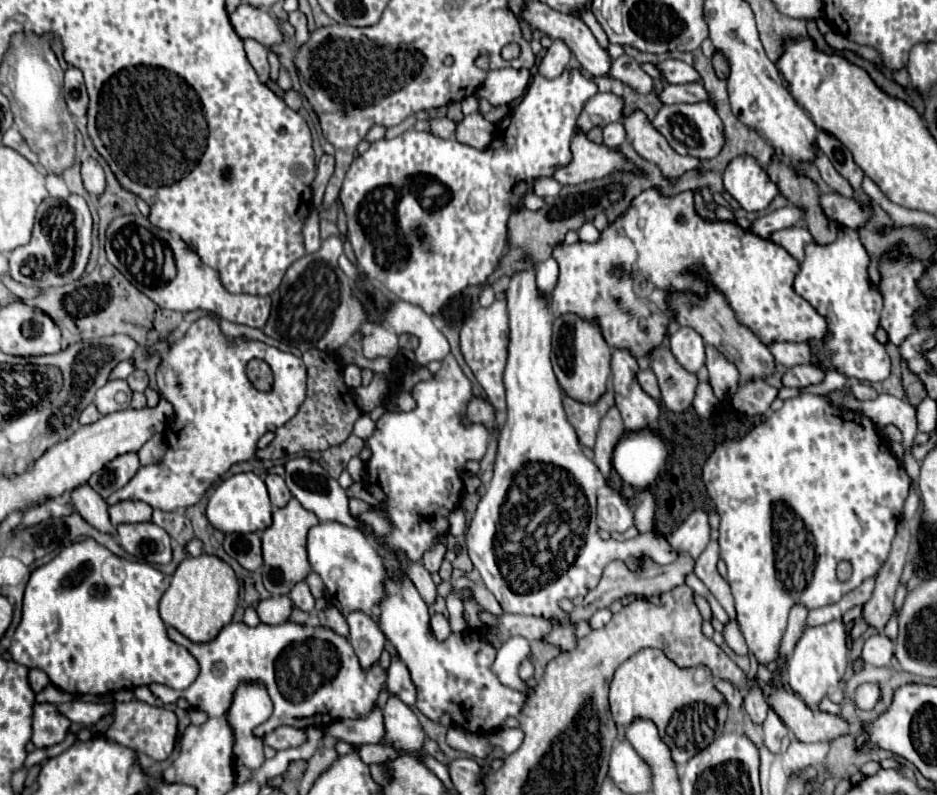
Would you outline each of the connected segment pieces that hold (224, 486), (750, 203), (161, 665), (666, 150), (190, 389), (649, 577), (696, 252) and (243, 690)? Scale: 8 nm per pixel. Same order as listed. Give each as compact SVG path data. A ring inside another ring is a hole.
M237 473L225 479L209 497L207 517L209 523L223 533L251 533L267 529L271 525L271 503L263 479L255 473Z
M737 157L723 173L725 191L743 209L765 209L779 193L777 185L767 177L751 157Z
M87 537L71 543L55 559L31 573L25 587L23 619L9 647L11 657L25 667L43 669L53 685L71 695L113 693L117 689L135 689L151 683L185 689L199 675L199 663L185 647L169 639L159 615L159 599L169 587L169 579L149 563L127 561L125 583L121 587L107 587L101 577L101 565L107 557L111 557L111 551Z
M635 111L631 117L625 117L623 123L635 151L649 163L657 165L665 179L679 181L683 173L699 165L695 157L683 157L675 153L671 145L667 145L665 137L653 129L653 125L647 121L647 117L641 111Z
M209 317L195 321L183 335L173 333L171 337L175 345L157 369L161 395L175 409L175 419L165 433L167 453L163 461L141 467L123 489L109 495L109 505L135 499L163 511L195 505L233 463L251 459L257 441L265 433L285 425L305 399L305 365L293 353L261 341L227 339ZM255 357L267 361L273 371L271 391L257 391L245 375L247 361Z
M679 555L679 559L673 561L671 565L657 565L657 563L649 561L649 563L643 567L643 571L629 571L623 561L611 561L611 563L607 565L607 569L603 571L603 577L601 577L599 585L597 585L595 589L591 589L571 611L567 611L567 619L569 619L569 623L577 625L577 623L581 623L581 621L589 621L595 611L599 611L599 609L609 609L613 601L621 601L621 599L627 597L627 595L651 597L651 595L659 595L659 593L671 591L673 587L683 585L683 577L693 571L693 565L695 565L695 561L693 561L689 555Z
M657 189L643 191L633 199L625 215L611 223L597 243L561 243L553 251L553 259L559 263L559 281L553 289L553 315L577 313L587 319L597 317L605 331L605 339L611 347L655 347L665 337L665 327L671 321L671 311L665 305L665 295L669 289L679 291L705 291L705 283L687 275L703 265L709 271L711 281L727 297L737 319L747 325L763 343L771 341L807 341L823 339L827 335L825 319L793 291L793 279L799 271L799 261L795 261L781 245L761 239L751 231L741 229L731 221L705 221L693 211L693 191L679 193L675 197L663 197ZM677 215L685 217L685 223L677 223ZM621 263L625 267L625 277L611 277L611 269Z
M261 681L239 683L231 707L225 713L225 719L233 729L233 751L263 751L263 741L253 735L253 729L261 725L265 713L271 715L271 711L273 703Z

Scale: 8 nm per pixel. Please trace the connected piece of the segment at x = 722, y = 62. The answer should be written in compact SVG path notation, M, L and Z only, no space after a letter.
M715 51L713 55L713 69L719 79L725 79L725 73L729 73L729 61L721 51Z

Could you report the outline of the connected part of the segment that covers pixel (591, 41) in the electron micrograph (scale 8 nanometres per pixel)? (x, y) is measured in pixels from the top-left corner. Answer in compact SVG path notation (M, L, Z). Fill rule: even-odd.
M527 1L527 7L523 11L523 19L533 27L533 29L541 29L545 35L549 35L551 39L561 39L565 41L573 55L579 59L581 67L593 75L593 77L609 77L609 69L611 69L611 63L613 59L609 57L609 53L605 49L599 47L599 43L595 41L593 33L589 31L589 27L579 19L579 17L573 17L573 15L567 15L567 13L555 13L553 9L547 9L547 5L539 3L539 1Z

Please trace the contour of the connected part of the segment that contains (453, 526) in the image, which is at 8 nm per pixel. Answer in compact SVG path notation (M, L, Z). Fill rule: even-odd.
M455 509L451 515L449 515L449 535L453 537L463 537L467 530L467 523L465 519L465 512L463 509Z

